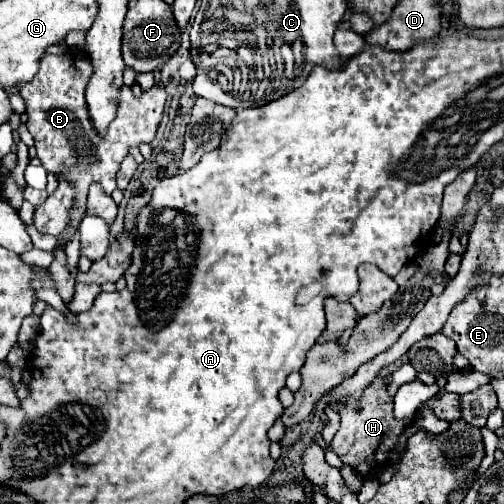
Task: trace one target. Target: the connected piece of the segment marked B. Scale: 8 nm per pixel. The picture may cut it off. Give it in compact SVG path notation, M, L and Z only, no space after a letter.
M70 47L68 55L44 55L36 79L20 87L20 95L26 101L26 127L36 141L34 147L38 151L38 159L42 161L46 171L64 175L76 189L76 203L70 211L70 227L60 235L58 245L66 245L72 239L80 219L86 215L86 195L90 183L98 181L102 183L104 191L112 193L116 189L118 167L128 155L128 149L138 147L140 143L150 143L154 139L166 101L166 91L162 85L154 85L140 99L132 95L130 87L122 87L118 115L110 123L108 133L102 137L94 131L86 111L84 89L90 75L90 59L80 53L80 49Z

